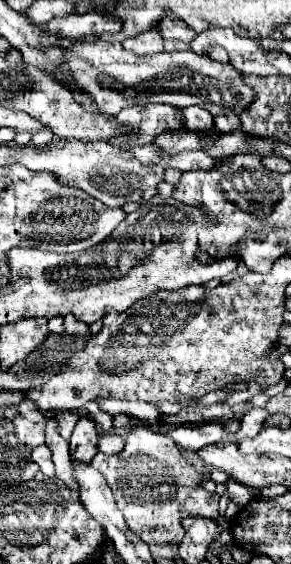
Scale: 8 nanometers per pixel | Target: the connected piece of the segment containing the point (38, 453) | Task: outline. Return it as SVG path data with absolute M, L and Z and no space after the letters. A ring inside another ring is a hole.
M36 447L32 451L32 459L38 463L40 471L44 475L54 475L54 463L52 463L52 453L48 447Z

